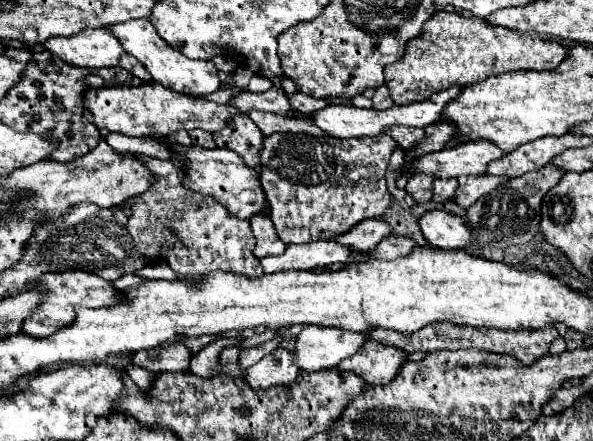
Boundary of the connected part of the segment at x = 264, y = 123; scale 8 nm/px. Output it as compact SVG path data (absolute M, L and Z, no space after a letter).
M250 110L246 116L254 120L254 124L262 130L264 136L274 134L274 132L308 132L313 136L327 135L318 126L290 118L290 116L278 116L272 112L262 112L262 110Z

